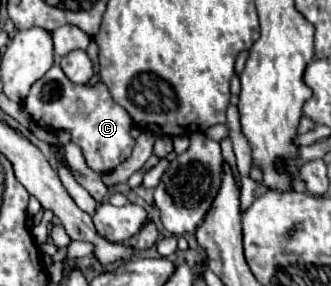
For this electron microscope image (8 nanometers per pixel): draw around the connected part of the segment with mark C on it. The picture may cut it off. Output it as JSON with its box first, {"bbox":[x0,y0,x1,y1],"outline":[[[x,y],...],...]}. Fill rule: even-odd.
{"bbox":[24,64,134,174],"outline":[[[54,64],[28,92],[24,98],[24,110],[32,116],[32,120],[50,132],[66,130],[70,132],[70,140],[82,148],[84,160],[88,168],[98,174],[108,174],[126,158],[130,158],[134,148],[134,138],[130,134],[134,122],[130,114],[112,100],[108,88],[102,82],[92,86],[74,84],[66,78],[60,64]]]}

